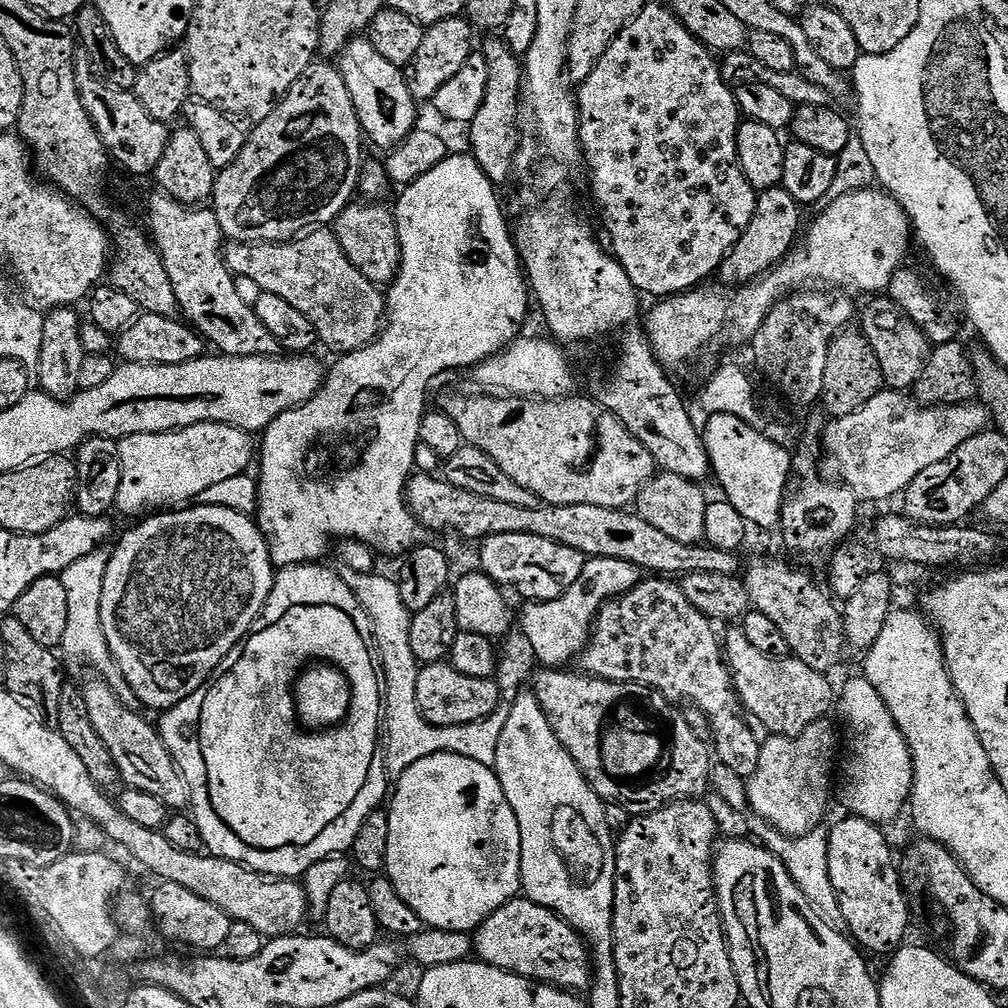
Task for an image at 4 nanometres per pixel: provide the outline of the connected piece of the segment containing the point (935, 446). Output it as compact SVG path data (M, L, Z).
M882 390L874 398L870 398L870 402L866 402L866 406L859 408L857 412L851 412L845 416L833 419L832 425L825 427L822 432L822 444L825 449L832 451L834 459L840 463L840 468L844 471L842 475L843 483L847 484L856 495L857 501L864 500L888 500L891 496L899 497L908 489L908 484L914 482L914 478L918 478L918 474L922 474L922 470L927 470L929 466L934 466L937 462L942 462L942 458L950 458L950 454L954 454L954 450L958 446L962 446L962 442L970 442L970 438L974 438L979 432L985 431L990 424L990 413L986 405L979 402L965 402L962 404L929 404L927 406L917 402L911 395L905 394L900 390Z

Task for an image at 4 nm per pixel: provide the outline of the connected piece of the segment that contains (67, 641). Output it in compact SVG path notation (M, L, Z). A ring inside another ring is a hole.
M102 547L94 554L86 554L86 558L78 558L74 566L70 566L62 573L68 603L68 621L62 652L65 652L72 660L85 660L86 663L92 664L93 670L96 671L93 673L99 679L106 681L110 690L114 690L118 702L122 702L122 706L130 710L140 712L142 705L138 694L130 690L130 682L126 682L118 662L110 654L110 646L102 630L102 582L106 578L106 570L111 557L111 551L107 547Z

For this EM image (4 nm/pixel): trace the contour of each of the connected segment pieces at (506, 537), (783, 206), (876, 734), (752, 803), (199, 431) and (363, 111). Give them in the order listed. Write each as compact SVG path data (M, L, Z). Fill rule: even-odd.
M498 534L487 536L479 545L481 569L489 580L501 589L513 588L528 602L553 600L570 586L574 586L578 574L582 574L585 557L570 546L562 546L558 542L550 542L550 538L538 538L534 534Z
M783 186L763 189L756 197L756 213L750 226L746 226L742 238L738 238L738 242L720 265L719 279L724 279L721 281L725 285L739 286L750 284L771 272L792 251L801 235L800 212L802 205Z
M856 674L853 680L848 680L844 684L844 689L839 689L838 692L838 708L840 704L840 720L839 723L842 725L842 759L838 764L838 800L840 796L840 804L845 809L843 810L849 816L857 816L862 818L866 822L871 824L878 824L881 826L887 826L891 820L896 820L900 816L900 811L905 811L906 805L909 803L912 794L912 755L908 750L908 744L904 740L904 736L898 730L898 726L894 722L894 718L890 714L890 710L882 702L882 698L874 690L874 686L869 680L865 680L863 675Z
M828 718L815 720L802 734L769 735L768 741L761 743L758 770L746 780L747 807L775 832L805 836L823 825L820 823L824 820L828 799L834 796L834 765L838 760L838 728L830 721Z
M195 424L194 426L190 426L189 428L177 428L175 432L151 432L150 434L134 434L133 436L123 437L123 439L121 439L119 441L120 469L122 470L122 482L118 486L118 498L116 499L116 508L119 509L119 511L122 510L124 512L144 512L145 511L144 513L147 513L149 510L152 510L152 509L147 510L147 508L152 508L155 506L155 504L164 504L164 505L160 505L160 506L180 506L180 505L183 505L185 502L195 501L195 500L192 500L195 498L195 496L196 496L196 499L203 497L204 492L210 490L210 488L212 486L217 485L218 482L225 482L226 478L232 478L235 475L242 475L249 471L250 467L248 467L248 463L250 463L251 460L253 463L253 460L254 460L254 452L253 452L253 456L252 456L252 440L253 440L253 437L251 435L249 435L249 433L243 432L242 429L235 428L234 426L230 426L229 424Z
M364 34L353 37L340 51L338 67L346 82L346 90L350 90L350 102L354 102L354 110L358 114L358 122L364 131L367 143L371 147L373 144L374 147L386 148L385 150L399 147L406 137L416 130L418 107L418 102L413 98L408 85L405 69L394 66L394 62L390 62L387 58L382 58L382 54L378 54L378 50L374 50L374 42L370 42L367 35Z

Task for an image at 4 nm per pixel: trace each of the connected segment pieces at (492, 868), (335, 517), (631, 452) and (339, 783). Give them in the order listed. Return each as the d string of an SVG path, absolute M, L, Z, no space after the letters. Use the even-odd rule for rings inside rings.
M449 752L430 754L426 758L414 762L414 766L410 766L398 777L386 811L390 822L390 842L386 842L386 862L384 863L386 878L392 883L394 890L398 890L398 894L402 894L402 902L406 902L406 906L410 906L410 910L414 910L414 914L418 914L418 918L424 925L438 930L458 930L472 934L487 916L494 914L494 910L517 899L522 888L520 882L520 827L514 810L510 810L510 802L506 802L506 794L502 790L500 779L489 765L474 762L474 758L466 758L462 754L450 754Z
M329 367L326 374L328 374L332 380L329 380L325 376L324 385L320 387L318 394L314 396L312 400L306 401L302 406L295 408L294 410L286 411L285 414L280 414L278 418L266 428L262 434L262 454L258 456L258 464L260 460L260 474L258 473L257 483L258 483L258 509L256 513L256 521L260 527L260 531L264 534L264 540L268 544L268 552L272 555L273 565L279 566L280 568L291 568L293 564L311 564L313 562L323 561L324 555L328 552L328 543L332 539L335 541L337 538L340 540L360 540L364 544L370 545L377 553L383 554L383 552L389 552L390 555L396 556L401 552L401 554L407 554L412 551L413 548L417 547L418 541L416 540L422 535L422 529L420 523L417 522L413 516L412 511L408 508L408 501L406 499L406 489L408 486L408 478L413 475L414 469L417 467L416 464L416 448L421 447L420 443L420 433L416 431L416 424L412 424L412 412L408 412L408 404L404 404L404 400L396 400L396 396L372 396L372 392L376 392L376 388L372 388L372 372L333 372Z
M580 394L563 400L541 400L519 396L448 396L442 410L462 430L465 445L485 452L502 471L510 474L518 486L530 490L544 504L565 504L566 506L606 506L627 509L635 505L644 485L657 475L656 459L595 399L583 400Z
M314 604L314 606L280 606L280 620L276 620L276 622L264 626L264 628L252 628L251 632L236 645L236 648L230 650L230 654L226 654L226 658L220 664L219 675L207 685L204 692L202 718L200 719L200 741L202 742L202 758L206 758L206 778L208 779L210 802L214 806L214 810L218 810L218 818L222 818L222 822L226 822L226 826L230 830L234 830L234 834L238 834L238 838L242 838L242 842L246 842L250 846L261 847L262 850L274 850L275 847L290 848L297 844L314 842L314 838L318 838L318 834L322 834L322 830L326 830L326 826L330 826L330 822L334 822L334 818L338 818L338 814L342 814L346 810L346 806L350 806L350 802L354 802L354 797L358 795L358 790L362 790L363 783L366 782L366 774L370 770L370 762L374 762L374 754L378 751L378 745L382 740L382 698L379 693L370 697L370 690L366 686L353 693L349 712L336 727L331 730L321 731L319 734L309 734L304 730L296 732L298 719L295 712L296 701L293 700L293 685L303 669L313 662L330 664L348 679L349 686L353 690L359 687L358 682L364 678L372 678L375 674L377 677L378 674L377 662L366 660L366 654L362 656L362 662L350 662L350 656L346 656L346 652L350 652L350 646L356 646L356 652L360 652L360 654L364 652L365 646L360 643L360 636L356 632L356 628L360 628L362 606L354 604L354 606L358 606L358 614L356 616L350 616L350 614L344 616L344 612L340 612L338 608L324 606L326 612L332 612L328 616L336 618L336 620L308 620L308 618L304 618L304 616L308 616L306 610L312 610L316 606L318 604Z

